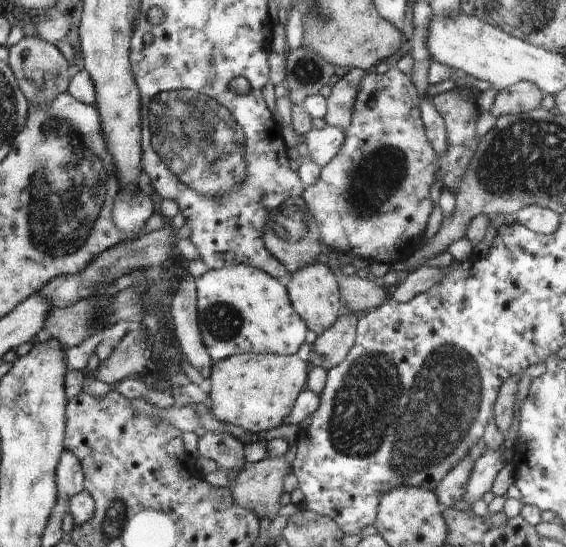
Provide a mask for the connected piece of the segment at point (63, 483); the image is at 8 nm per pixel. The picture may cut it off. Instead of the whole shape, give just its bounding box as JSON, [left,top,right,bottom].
[55,450,85,499]

